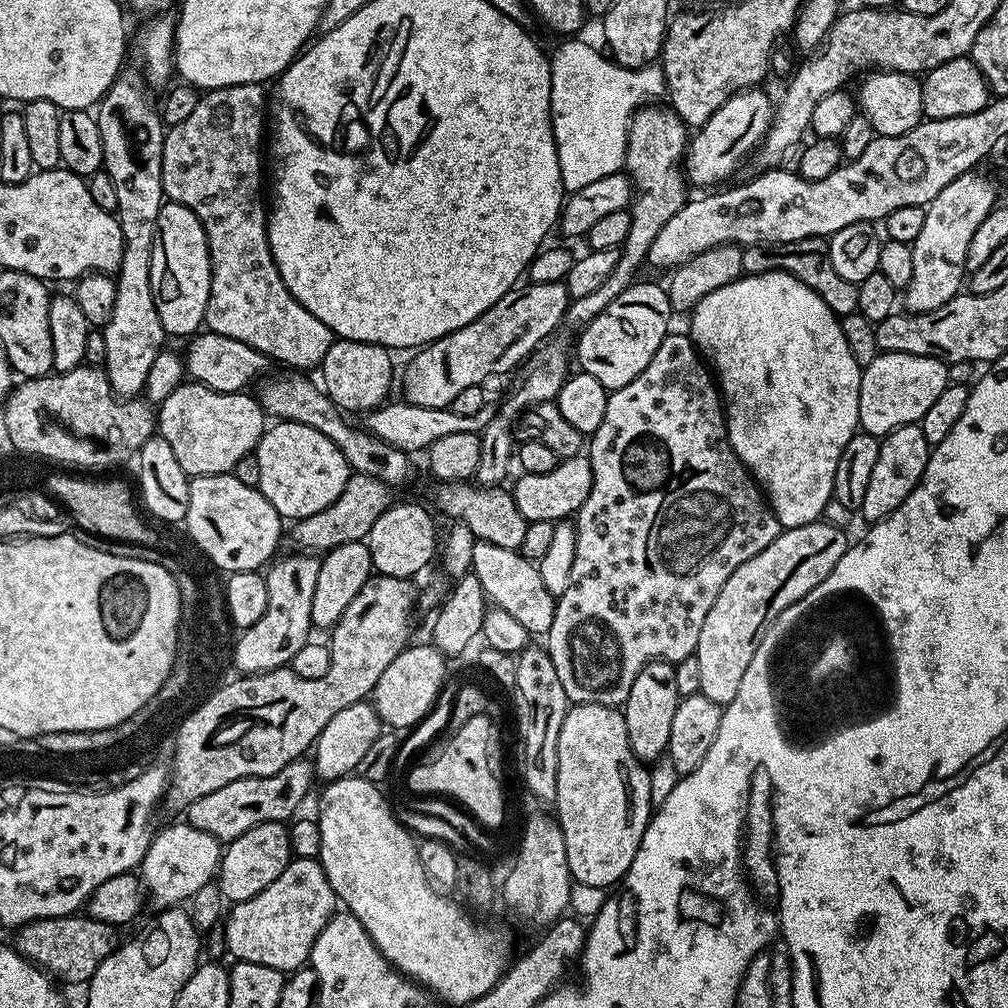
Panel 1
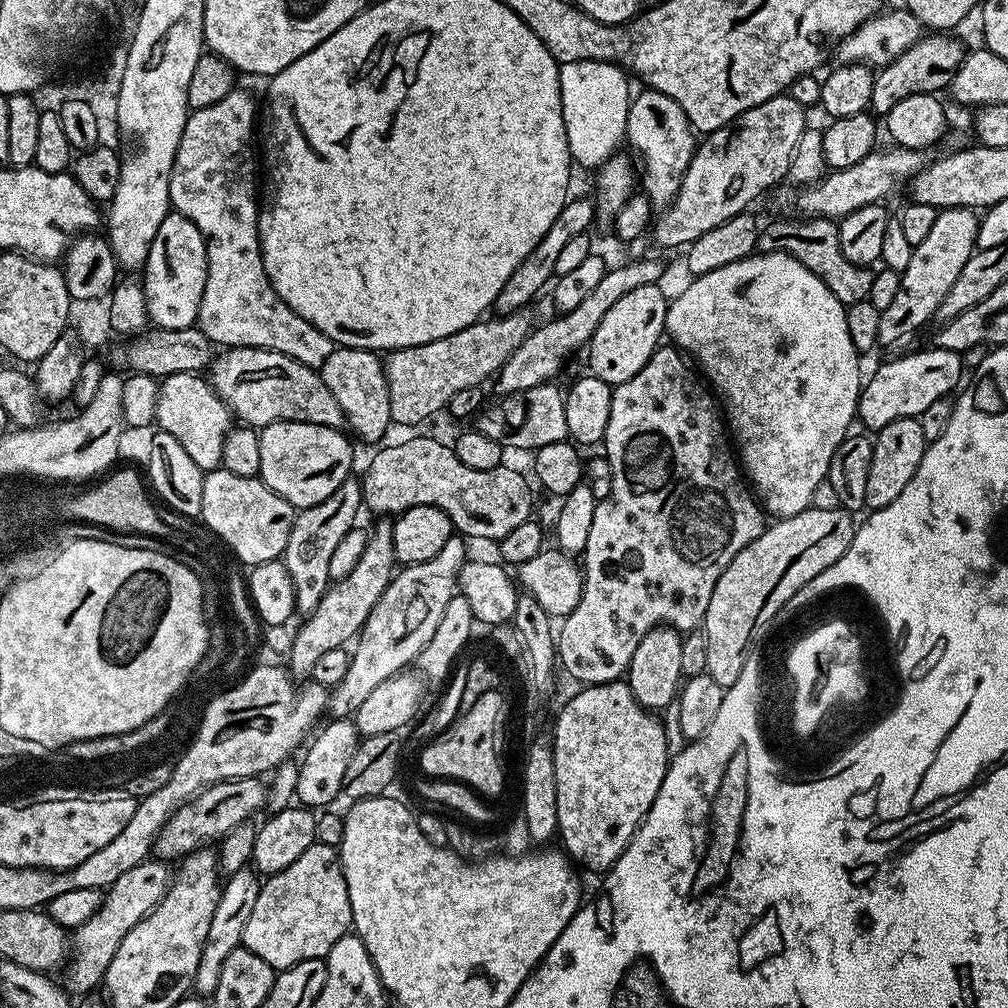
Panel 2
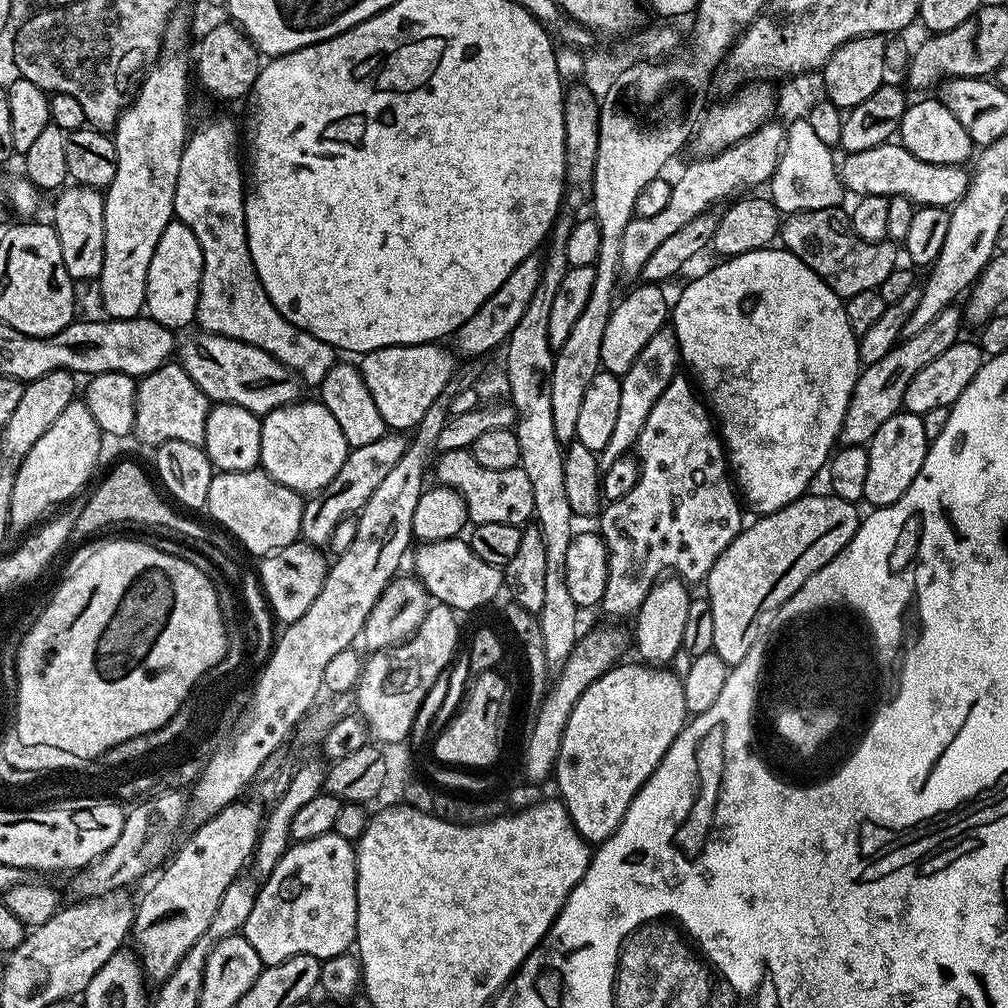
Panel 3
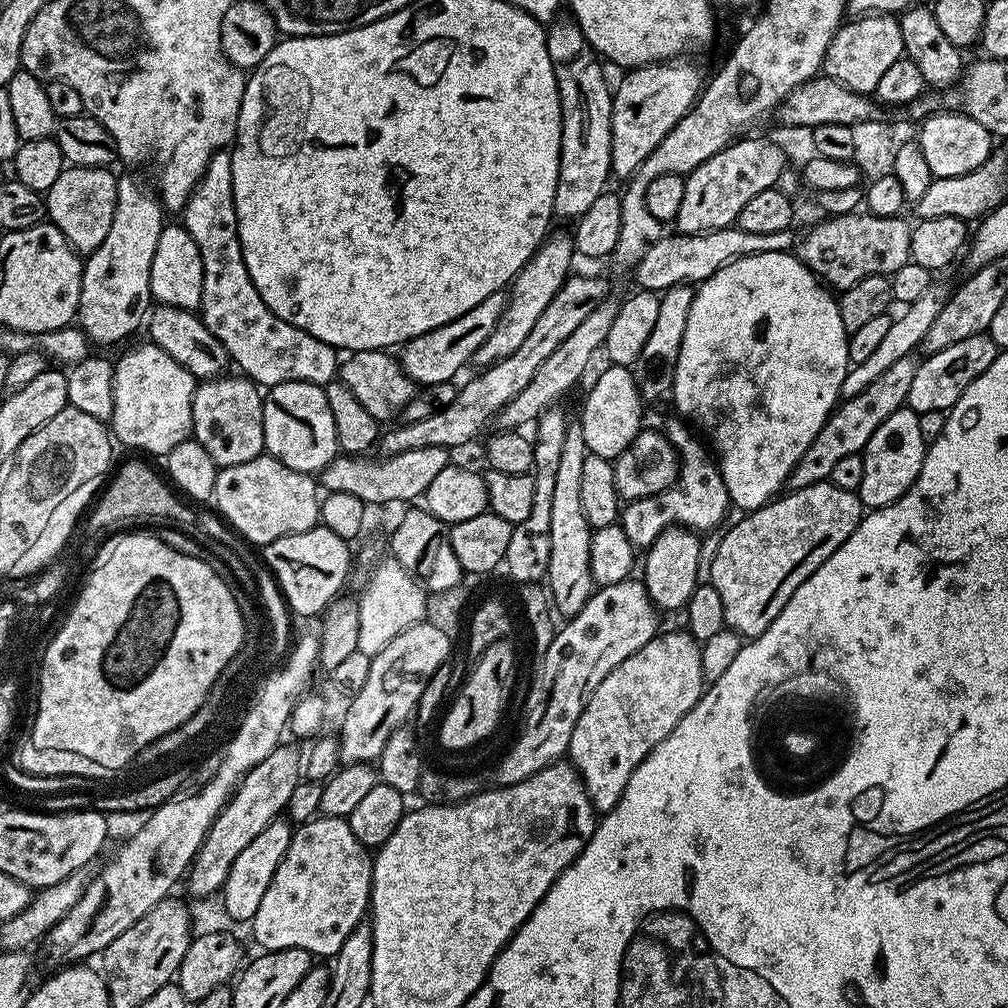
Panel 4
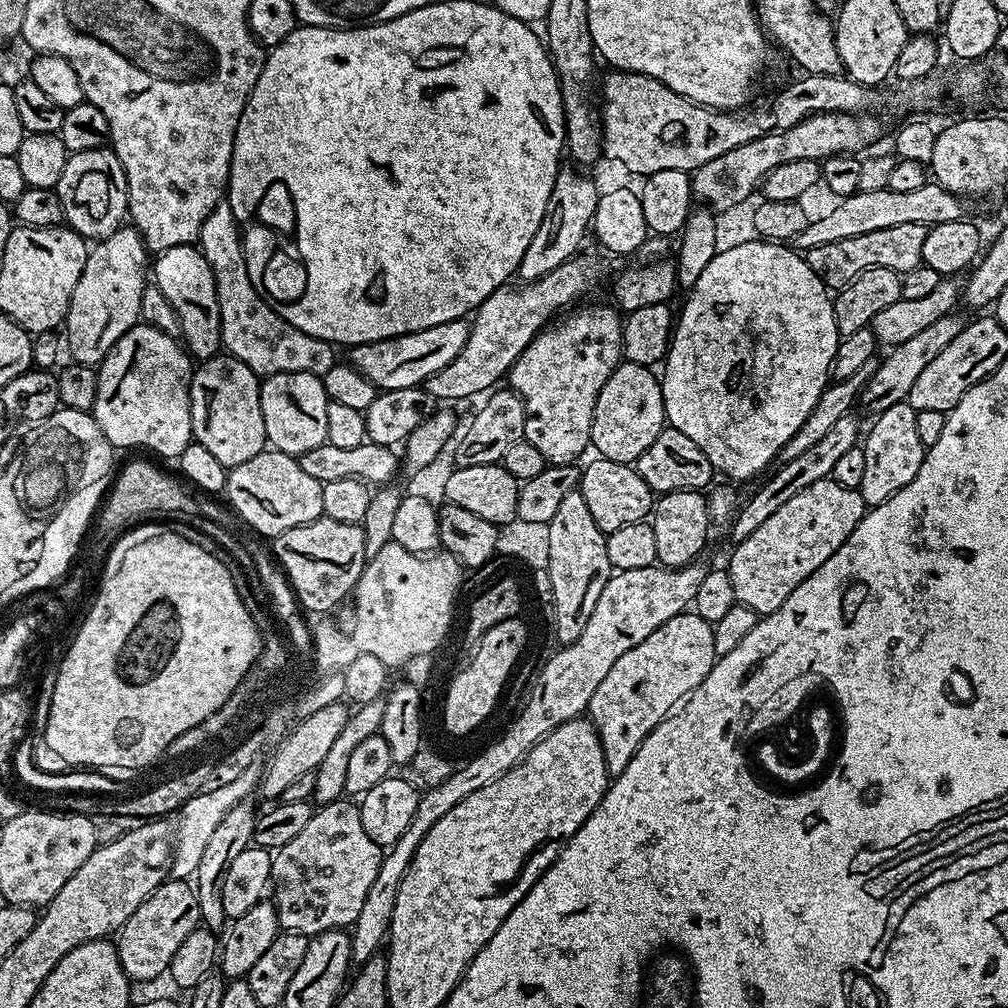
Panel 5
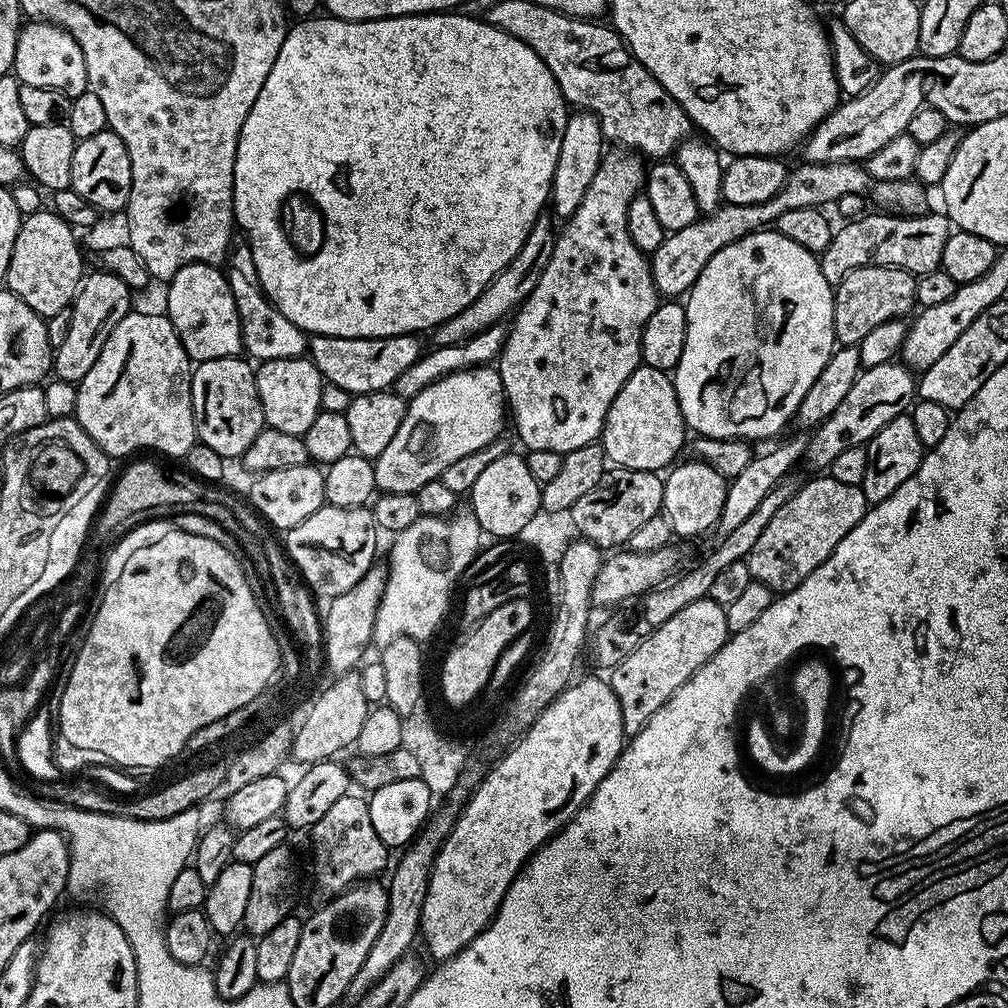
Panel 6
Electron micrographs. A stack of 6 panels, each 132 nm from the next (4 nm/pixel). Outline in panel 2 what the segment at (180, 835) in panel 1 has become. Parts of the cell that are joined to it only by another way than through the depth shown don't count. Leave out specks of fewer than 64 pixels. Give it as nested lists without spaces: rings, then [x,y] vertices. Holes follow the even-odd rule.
[[[149,858],[149,859],[143,860],[143,862],[140,863],[138,866],[134,866],[134,870],[126,870],[126,874],[122,874],[122,878],[118,878],[118,882],[114,882],[113,884],[111,884],[110,887],[108,887],[107,890],[103,893],[102,903],[100,905],[100,908],[97,910],[97,912],[93,914],[93,916],[91,916],[90,918],[86,918],[86,922],[82,922],[82,924],[78,926],[71,933],[70,944],[71,944],[71,947],[74,949],[74,956],[76,952],[76,961],[74,961],[72,965],[70,965],[71,963],[67,965],[67,968],[68,967],[69,968],[68,968],[68,984],[66,983],[66,988],[69,993],[72,993],[72,994],[75,994],[75,992],[80,992],[79,994],[91,993],[93,989],[95,989],[92,987],[94,987],[95,984],[97,987],[97,985],[99,985],[101,981],[103,981],[104,975],[106,974],[106,970],[110,966],[110,962],[114,958],[114,954],[118,950],[118,946],[122,942],[122,938],[126,938],[126,934],[130,934],[130,930],[134,926],[138,926],[138,922],[140,920],[145,920],[149,916],[149,914],[151,914],[151,912],[153,912],[153,910],[156,909],[156,907],[158,906],[158,902],[166,894],[166,890],[168,889],[168,885],[170,883],[170,868],[169,868],[169,872],[168,872],[168,868],[169,868],[169,865],[165,863],[165,861],[159,858]]]

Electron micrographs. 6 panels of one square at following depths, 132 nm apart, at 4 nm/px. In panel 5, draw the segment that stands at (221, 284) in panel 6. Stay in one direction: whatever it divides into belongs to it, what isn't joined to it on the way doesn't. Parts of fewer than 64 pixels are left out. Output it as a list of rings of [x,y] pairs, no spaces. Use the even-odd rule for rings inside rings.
[[[191,244],[174,246],[159,253],[154,260],[154,282],[178,314],[180,336],[187,351],[197,361],[211,360],[222,348],[222,314],[218,310],[214,270],[210,270],[210,262],[206,262],[204,253]]]

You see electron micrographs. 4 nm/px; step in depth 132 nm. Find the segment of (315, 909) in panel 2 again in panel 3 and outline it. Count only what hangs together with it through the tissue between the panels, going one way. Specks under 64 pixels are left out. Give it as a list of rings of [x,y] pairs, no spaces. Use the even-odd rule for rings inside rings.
[[[331,831],[318,838],[297,840],[282,854],[278,866],[263,877],[256,893],[254,910],[246,918],[242,934],[258,950],[261,965],[286,962],[295,956],[313,956],[321,962],[345,955],[356,942],[358,890],[356,889],[356,845]]]

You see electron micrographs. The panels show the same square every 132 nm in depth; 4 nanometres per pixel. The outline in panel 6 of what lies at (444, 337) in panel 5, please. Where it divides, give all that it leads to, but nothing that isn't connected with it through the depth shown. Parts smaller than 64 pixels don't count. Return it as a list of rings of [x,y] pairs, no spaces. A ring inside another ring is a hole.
[[[313,335],[310,340],[310,359],[318,366],[320,375],[327,383],[342,386],[342,390],[353,394],[383,392],[396,383],[398,374],[406,370],[422,355],[421,337],[375,336],[374,338],[342,338],[341,336]]]

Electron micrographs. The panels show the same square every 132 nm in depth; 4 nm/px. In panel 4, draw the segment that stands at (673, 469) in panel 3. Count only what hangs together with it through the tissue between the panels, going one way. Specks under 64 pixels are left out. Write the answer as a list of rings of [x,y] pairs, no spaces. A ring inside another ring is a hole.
[[[675,419],[669,422],[668,428],[666,427],[666,435],[680,457],[678,478],[662,494],[625,503],[620,513],[618,523],[623,528],[626,538],[630,538],[632,547],[637,550],[647,550],[667,528],[673,526],[690,528],[697,534],[711,533],[720,528],[719,524],[721,526],[725,523],[730,509],[726,482],[713,453],[700,445],[701,437],[696,437],[691,432],[693,429],[683,419]]]

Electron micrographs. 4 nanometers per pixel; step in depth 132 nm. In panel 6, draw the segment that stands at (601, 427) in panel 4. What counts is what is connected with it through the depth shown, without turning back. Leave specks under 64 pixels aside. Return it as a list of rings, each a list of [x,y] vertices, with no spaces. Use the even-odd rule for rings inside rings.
[[[641,363],[634,374],[626,378],[626,386],[618,390],[618,398],[614,398],[606,414],[602,447],[605,457],[617,468],[659,473],[660,468],[667,469],[677,459],[675,456],[684,444],[684,432],[686,425],[672,376]]]

